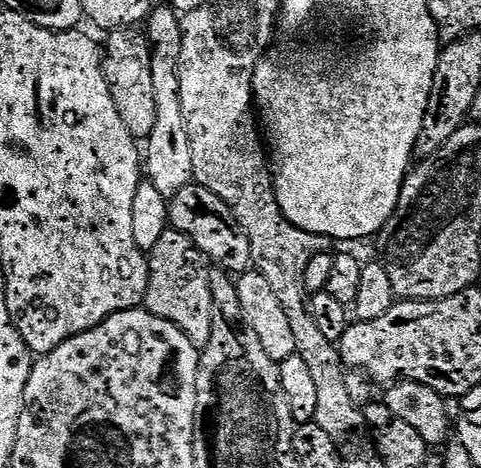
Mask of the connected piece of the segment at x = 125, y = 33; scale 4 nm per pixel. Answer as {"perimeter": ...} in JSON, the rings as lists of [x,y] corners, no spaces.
{"perimeter":[[[123,28],[111,31],[107,36],[108,42],[104,44],[102,65],[105,70],[106,87],[112,94],[114,110],[120,116],[123,128],[128,130],[131,139],[142,142],[149,139],[156,126],[156,100],[155,87],[152,83],[151,50],[149,37],[138,28]]]}

